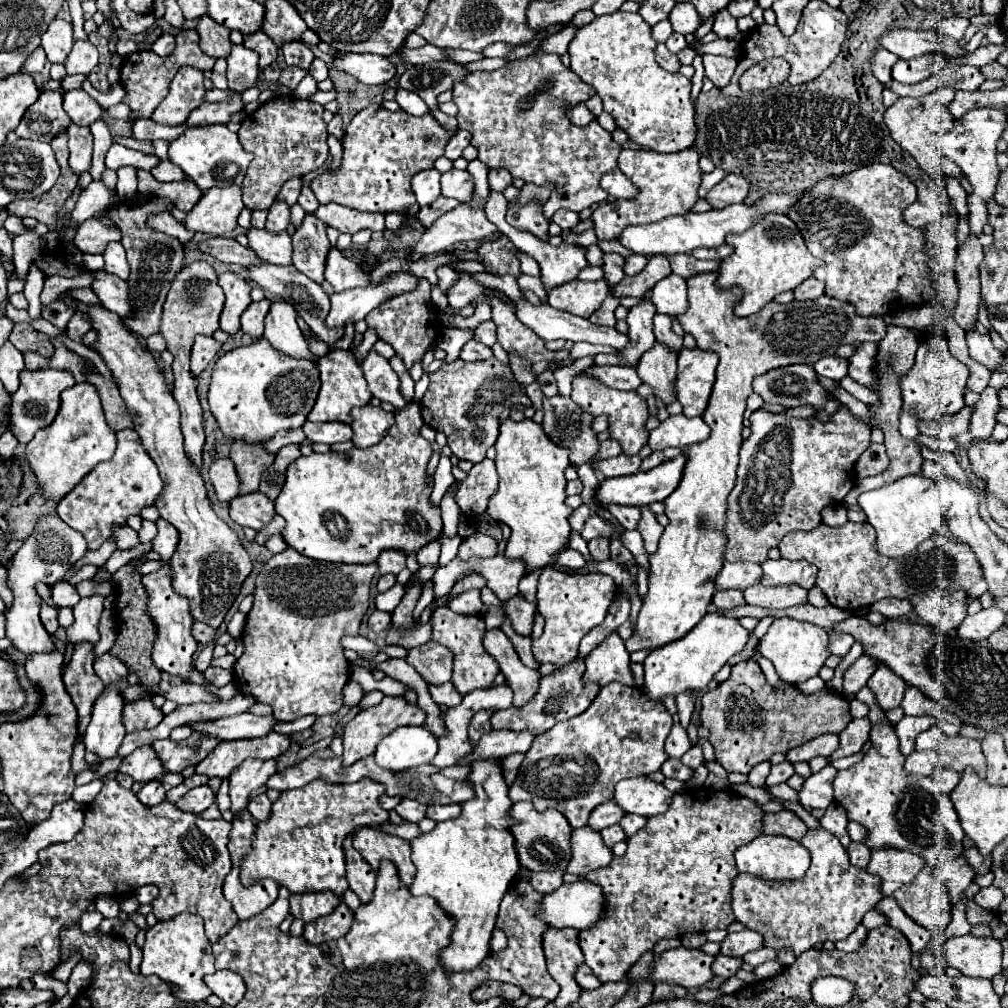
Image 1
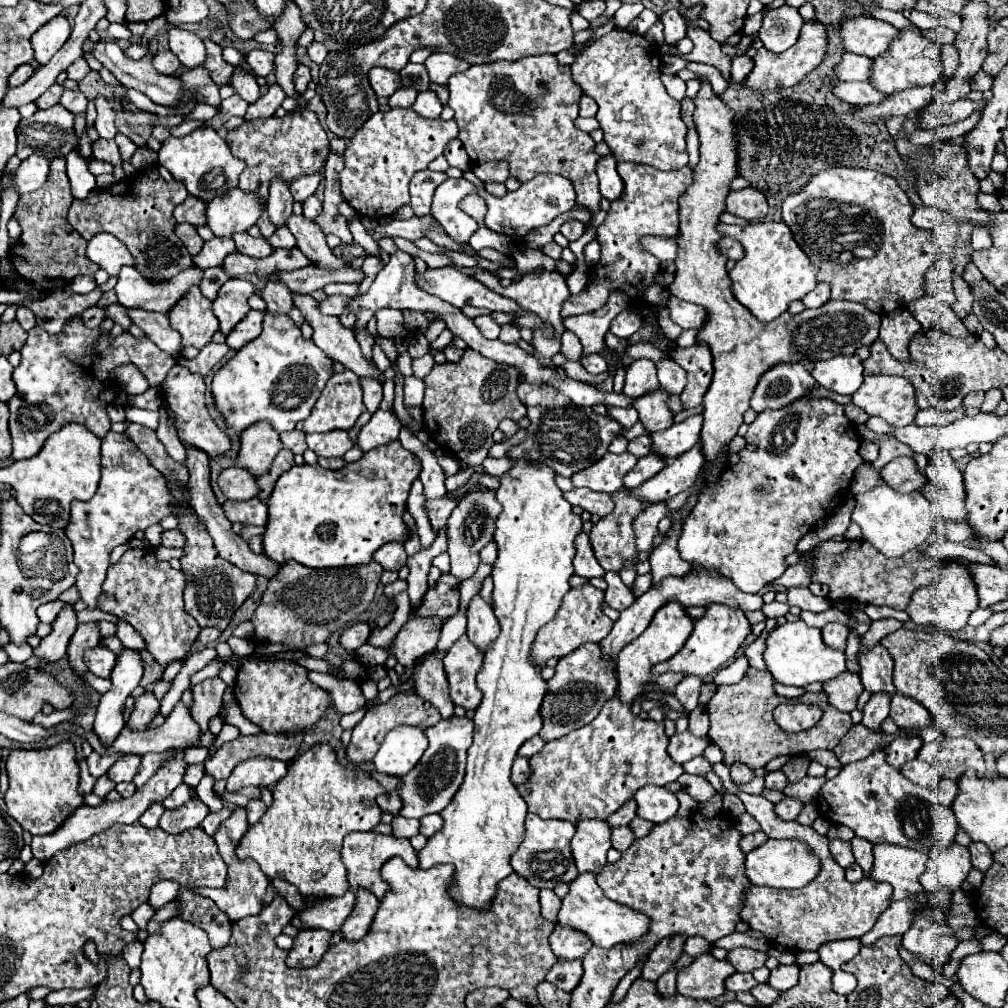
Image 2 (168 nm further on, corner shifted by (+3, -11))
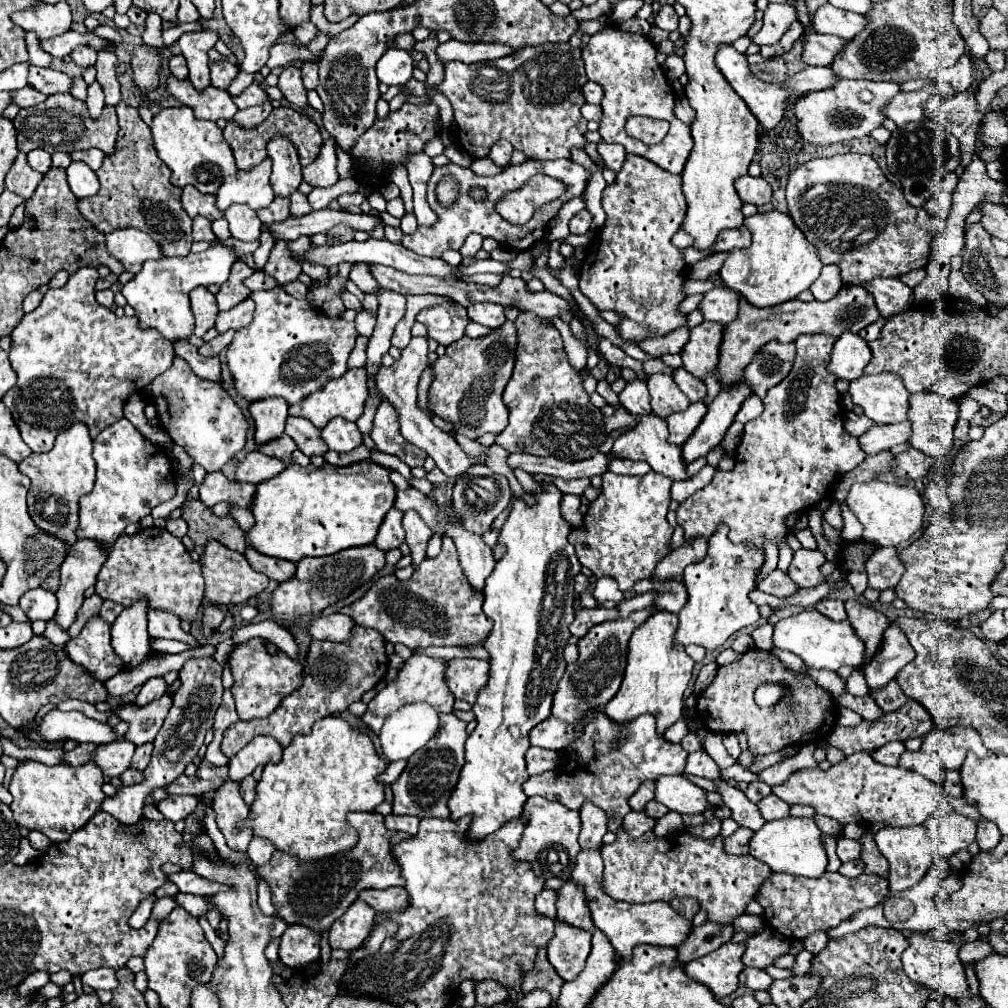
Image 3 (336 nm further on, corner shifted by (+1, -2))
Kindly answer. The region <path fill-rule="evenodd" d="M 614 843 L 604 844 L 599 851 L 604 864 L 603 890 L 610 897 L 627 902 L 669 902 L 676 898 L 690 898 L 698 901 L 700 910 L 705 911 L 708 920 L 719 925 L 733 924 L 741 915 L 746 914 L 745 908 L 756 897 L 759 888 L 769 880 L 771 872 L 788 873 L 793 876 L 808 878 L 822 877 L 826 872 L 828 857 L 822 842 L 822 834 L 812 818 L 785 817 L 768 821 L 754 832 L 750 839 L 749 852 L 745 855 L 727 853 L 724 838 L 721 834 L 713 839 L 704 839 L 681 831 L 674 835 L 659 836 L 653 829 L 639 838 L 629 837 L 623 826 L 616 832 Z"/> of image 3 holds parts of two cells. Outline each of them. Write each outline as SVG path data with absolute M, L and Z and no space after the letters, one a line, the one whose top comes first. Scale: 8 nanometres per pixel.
M790 816L766 822L750 839L748 854L768 866L772 872L793 876L822 877L828 865L821 831L812 818L806 817Z
M622 826L616 835L614 843L604 844L599 852L604 864L603 890L619 901L669 902L676 898L690 898L698 901L709 921L729 925L746 914L745 908L771 876L771 869L752 855L727 853L721 834L704 839L685 829L664 837L651 829L641 837L633 838Z

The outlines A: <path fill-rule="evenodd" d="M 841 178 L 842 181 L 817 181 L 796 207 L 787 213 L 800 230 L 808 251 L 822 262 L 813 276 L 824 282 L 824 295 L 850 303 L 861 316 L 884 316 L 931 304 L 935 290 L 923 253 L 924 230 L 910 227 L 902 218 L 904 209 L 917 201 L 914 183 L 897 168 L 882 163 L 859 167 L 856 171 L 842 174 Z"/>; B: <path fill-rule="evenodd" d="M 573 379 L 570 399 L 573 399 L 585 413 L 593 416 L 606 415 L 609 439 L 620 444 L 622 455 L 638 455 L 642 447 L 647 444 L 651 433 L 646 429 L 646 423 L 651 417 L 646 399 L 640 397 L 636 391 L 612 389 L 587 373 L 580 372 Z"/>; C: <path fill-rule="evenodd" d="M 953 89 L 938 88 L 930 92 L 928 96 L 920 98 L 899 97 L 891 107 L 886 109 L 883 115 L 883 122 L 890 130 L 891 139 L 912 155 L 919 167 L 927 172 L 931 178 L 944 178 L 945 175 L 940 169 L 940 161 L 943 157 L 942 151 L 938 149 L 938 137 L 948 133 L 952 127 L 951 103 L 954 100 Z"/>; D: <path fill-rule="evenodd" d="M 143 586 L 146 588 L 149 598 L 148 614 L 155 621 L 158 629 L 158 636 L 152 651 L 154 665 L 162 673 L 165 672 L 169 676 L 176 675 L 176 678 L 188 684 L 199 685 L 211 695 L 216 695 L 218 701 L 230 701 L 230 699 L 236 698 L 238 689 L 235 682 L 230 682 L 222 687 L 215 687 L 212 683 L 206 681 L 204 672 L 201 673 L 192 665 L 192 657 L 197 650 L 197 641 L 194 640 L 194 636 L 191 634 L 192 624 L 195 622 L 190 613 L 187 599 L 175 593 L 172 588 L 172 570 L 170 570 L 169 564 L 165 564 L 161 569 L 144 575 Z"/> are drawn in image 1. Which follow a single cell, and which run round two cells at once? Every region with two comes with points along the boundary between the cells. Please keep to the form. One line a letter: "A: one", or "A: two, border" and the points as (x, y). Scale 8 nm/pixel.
A: one
B: one
C: one
D: one

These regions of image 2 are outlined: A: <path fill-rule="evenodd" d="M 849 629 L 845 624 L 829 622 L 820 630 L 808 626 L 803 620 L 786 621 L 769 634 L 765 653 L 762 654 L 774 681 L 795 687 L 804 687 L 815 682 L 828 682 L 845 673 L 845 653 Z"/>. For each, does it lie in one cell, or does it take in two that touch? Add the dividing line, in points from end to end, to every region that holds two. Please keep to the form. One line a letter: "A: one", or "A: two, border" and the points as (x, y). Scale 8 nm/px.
A: two, border (820, 629), (822, 640), (828, 646), (843, 651)

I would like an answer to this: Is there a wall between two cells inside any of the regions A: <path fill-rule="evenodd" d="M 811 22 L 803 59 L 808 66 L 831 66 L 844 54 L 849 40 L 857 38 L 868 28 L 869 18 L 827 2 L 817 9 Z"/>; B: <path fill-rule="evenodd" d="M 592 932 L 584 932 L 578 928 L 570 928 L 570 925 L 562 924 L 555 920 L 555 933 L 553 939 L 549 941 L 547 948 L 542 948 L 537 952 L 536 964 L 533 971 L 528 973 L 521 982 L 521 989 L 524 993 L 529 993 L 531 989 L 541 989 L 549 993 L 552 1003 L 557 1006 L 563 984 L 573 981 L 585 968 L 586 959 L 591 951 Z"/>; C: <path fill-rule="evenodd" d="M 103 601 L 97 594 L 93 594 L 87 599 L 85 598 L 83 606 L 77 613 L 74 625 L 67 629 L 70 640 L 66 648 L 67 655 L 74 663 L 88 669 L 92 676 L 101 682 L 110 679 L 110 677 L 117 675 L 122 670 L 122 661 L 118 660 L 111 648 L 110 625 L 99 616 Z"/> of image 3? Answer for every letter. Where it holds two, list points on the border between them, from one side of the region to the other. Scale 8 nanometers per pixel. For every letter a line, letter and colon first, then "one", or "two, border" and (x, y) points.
A: two, border (812, 29), (819, 33), (840, 36), (848, 41)
B: two, border (546, 948), (548, 962), (566, 981)
C: two, border (98, 616), (93, 616), (75, 637), (70, 638)

